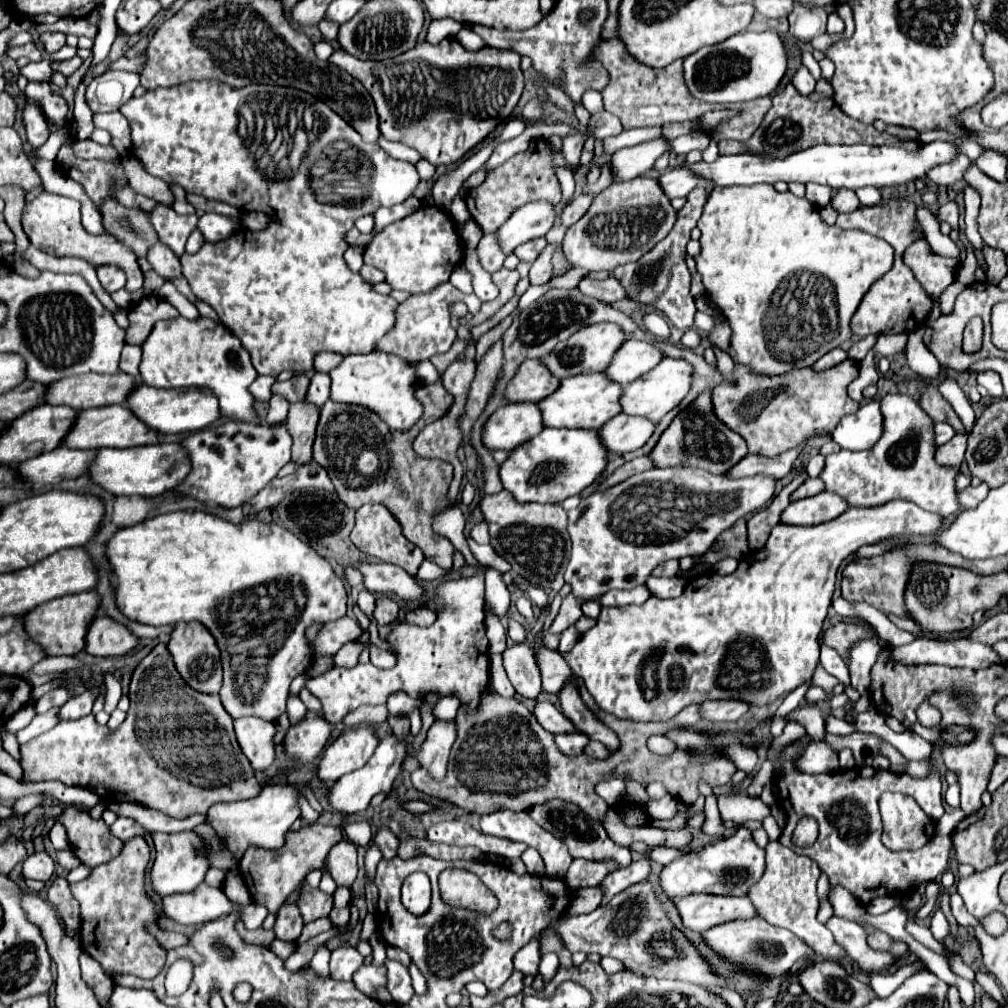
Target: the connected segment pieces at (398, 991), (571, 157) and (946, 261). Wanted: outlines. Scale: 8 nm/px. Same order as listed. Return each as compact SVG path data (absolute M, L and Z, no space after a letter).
M385 960L385 966L387 966L387 976L389 976L389 992L393 996L393 1000L397 1004L403 1004L407 1002L411 996L413 996L413 986L411 986L411 976L409 976L409 970L401 964L401 962L395 962L395 960Z
M573 134L573 136L567 136L563 138L563 158L567 164L575 166L573 172L579 170L581 162L581 148L583 148L583 142L585 142L585 134Z
M921 238L905 250L903 262L913 270L923 290L931 298L939 298L941 292L953 282L953 274L957 272L961 260L935 254L929 242Z

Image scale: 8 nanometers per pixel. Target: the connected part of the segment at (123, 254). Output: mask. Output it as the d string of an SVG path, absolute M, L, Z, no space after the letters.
M43 192L29 206L25 206L23 230L29 236L29 242L35 248L39 248L39 250L47 250L53 256L83 258L83 260L87 260L95 268L97 266L107 266L107 264L117 266L127 276L125 288L129 292L135 292L135 290L143 288L143 272L141 272L141 268L137 264L137 256L133 252L129 252L129 248L125 248L123 244L119 244L111 234L93 236L93 234L85 232L83 226L81 226L81 204L77 200L73 200L73 198Z

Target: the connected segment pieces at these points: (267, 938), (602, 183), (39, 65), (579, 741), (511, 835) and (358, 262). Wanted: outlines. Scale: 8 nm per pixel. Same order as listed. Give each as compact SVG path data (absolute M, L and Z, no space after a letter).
M237 922L235 924L237 932L241 934L241 938L245 942L251 942L251 944L261 944L261 946L269 946L273 940L275 940L275 932L273 930L263 930L263 928L257 928L257 930L247 930L243 926L243 922Z
M604 165L601 169L600 177L595 184L585 184L585 190L583 192L593 192L593 194L599 194L601 190L604 190L611 184L611 172L607 165Z
M45 56L41 62L29 62L25 68L21 68L21 74L27 80L49 80L49 76L53 74L49 58Z
M585 734L555 736L555 744L557 744L559 752L563 752L565 756L579 756L581 754L581 748L585 748L587 742L589 742L589 738Z
M499 810L499 812L493 812L493 814L485 814L481 816L481 832L483 834L489 834L489 836L497 836L497 838L507 838L507 840L513 840L513 842L523 842L531 848L535 848L545 860L545 874L549 878L563 878L571 866L571 856L569 852L565 852L565 846L547 830L543 830L531 816L527 816L527 812L509 812L509 810Z
M349 246L349 250L345 252L345 262L351 268L351 272L359 272L361 270L361 266L363 266L361 252L363 252L363 248L357 248L357 246Z

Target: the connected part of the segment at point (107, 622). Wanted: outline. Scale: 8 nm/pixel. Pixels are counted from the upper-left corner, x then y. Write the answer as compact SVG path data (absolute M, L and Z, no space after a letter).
M97 614L89 628L87 628L87 636L85 636L85 652L97 652L91 656L123 656L127 652L131 652L137 646L137 638L121 624L117 624L115 620Z

